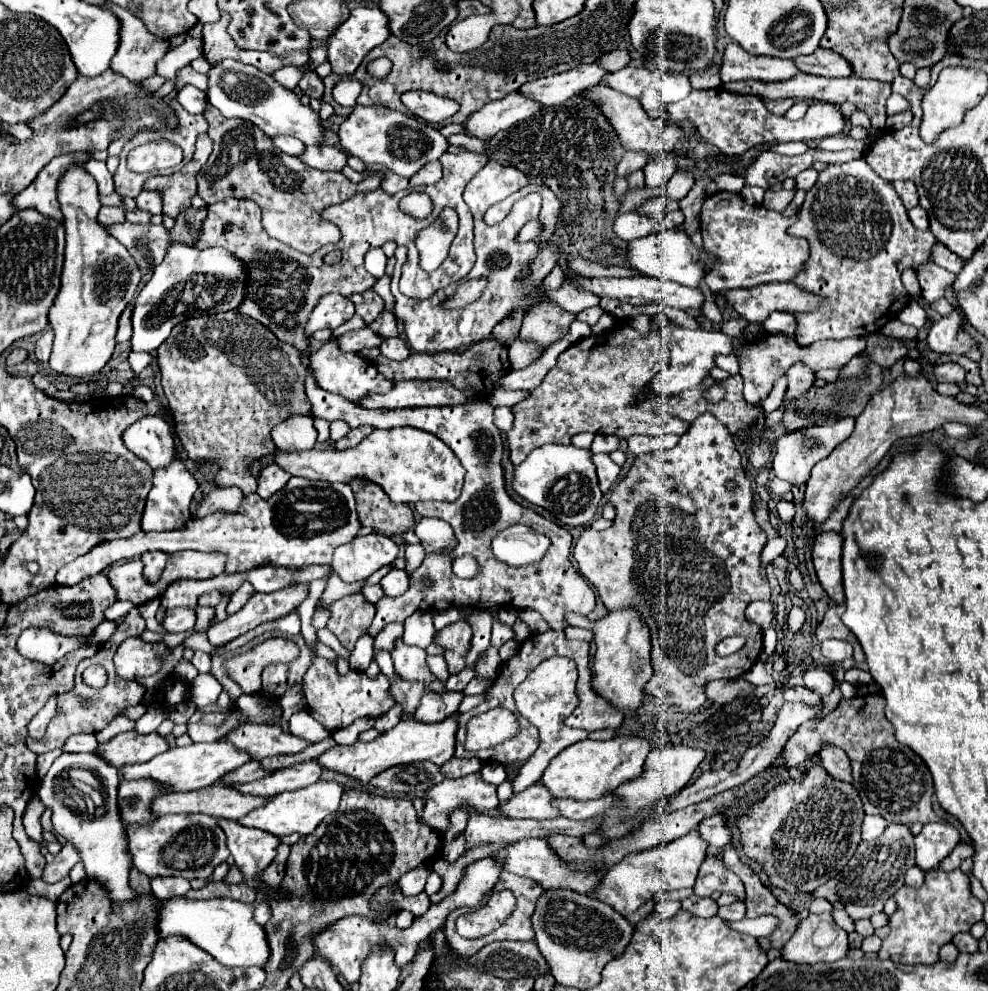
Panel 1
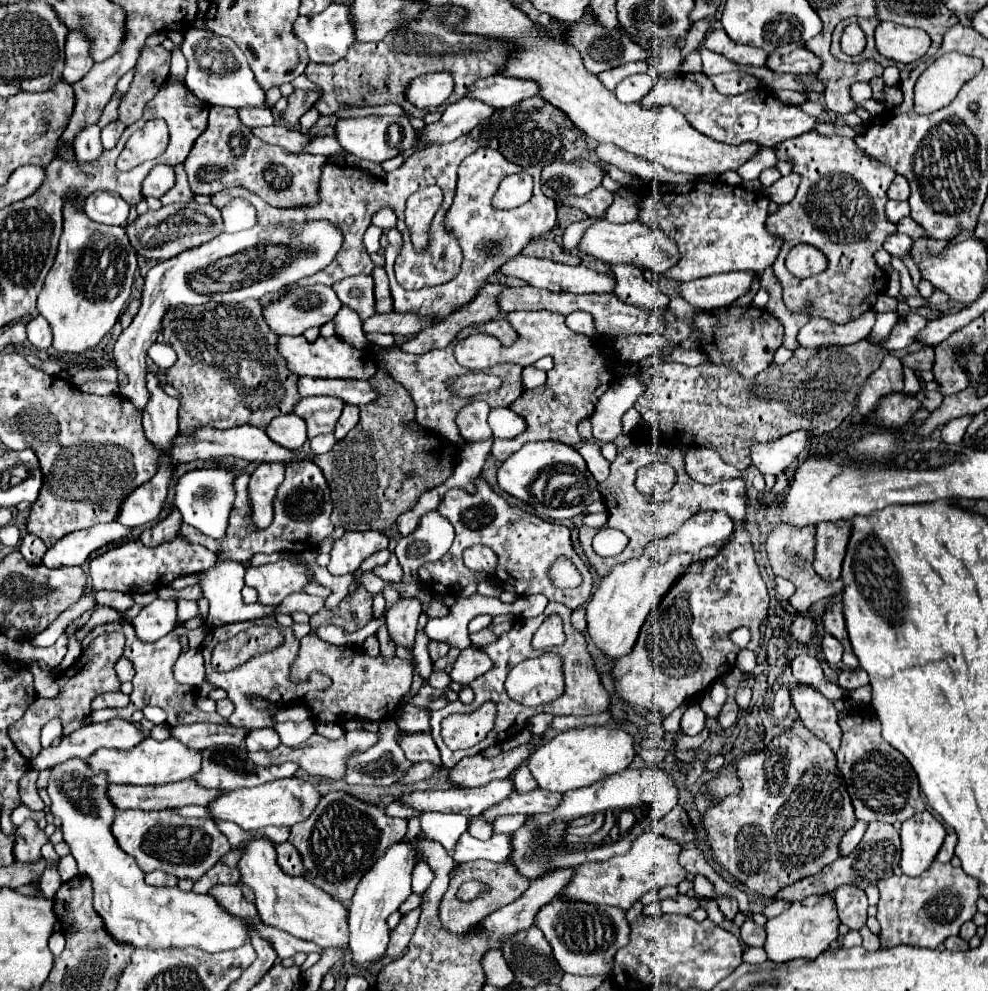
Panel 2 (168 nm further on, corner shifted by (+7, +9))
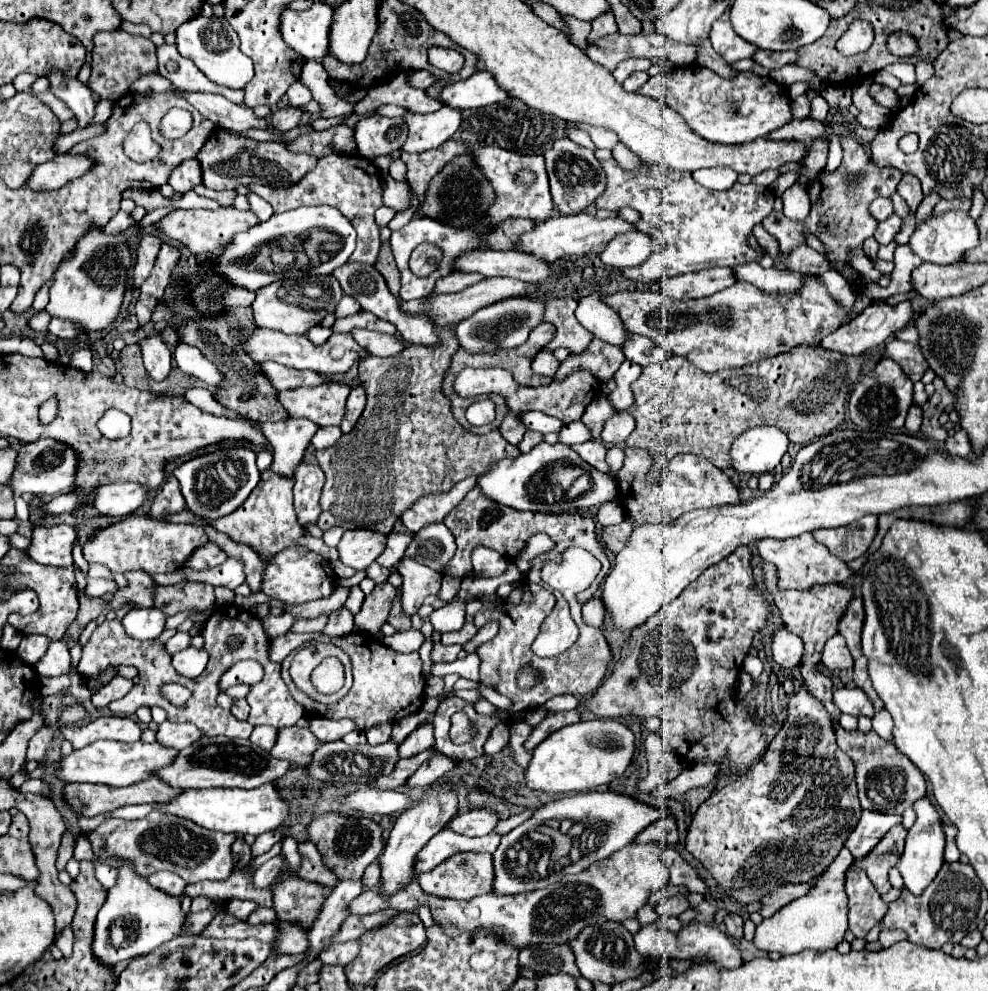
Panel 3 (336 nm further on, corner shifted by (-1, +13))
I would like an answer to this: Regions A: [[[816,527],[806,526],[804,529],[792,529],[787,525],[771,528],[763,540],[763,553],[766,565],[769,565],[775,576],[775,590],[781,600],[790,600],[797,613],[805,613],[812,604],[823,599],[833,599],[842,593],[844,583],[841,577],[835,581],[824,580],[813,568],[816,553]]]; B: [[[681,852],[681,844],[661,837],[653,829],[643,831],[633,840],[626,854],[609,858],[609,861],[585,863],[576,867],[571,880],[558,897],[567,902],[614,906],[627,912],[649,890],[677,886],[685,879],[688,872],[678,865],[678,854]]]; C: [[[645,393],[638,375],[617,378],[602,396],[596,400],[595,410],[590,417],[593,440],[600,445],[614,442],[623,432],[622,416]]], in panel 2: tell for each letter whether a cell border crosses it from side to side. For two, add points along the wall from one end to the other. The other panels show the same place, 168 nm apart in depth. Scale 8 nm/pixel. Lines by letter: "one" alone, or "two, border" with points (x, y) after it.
A: two, border (776, 575), (785, 577), (793, 585), (793, 593), (790, 600)
B: one
C: one

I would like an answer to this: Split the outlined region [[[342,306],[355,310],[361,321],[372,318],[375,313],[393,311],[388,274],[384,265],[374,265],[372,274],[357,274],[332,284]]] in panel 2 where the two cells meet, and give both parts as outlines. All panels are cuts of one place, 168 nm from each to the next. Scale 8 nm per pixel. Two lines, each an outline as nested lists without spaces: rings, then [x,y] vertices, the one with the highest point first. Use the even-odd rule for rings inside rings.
[[[374,265],[372,274],[370,275],[373,277],[374,281],[376,313],[383,314],[393,311],[390,283],[384,265]]]
[[[357,274],[332,284],[332,288],[342,306],[355,310],[361,321],[372,318],[376,313],[373,277],[368,274]]]

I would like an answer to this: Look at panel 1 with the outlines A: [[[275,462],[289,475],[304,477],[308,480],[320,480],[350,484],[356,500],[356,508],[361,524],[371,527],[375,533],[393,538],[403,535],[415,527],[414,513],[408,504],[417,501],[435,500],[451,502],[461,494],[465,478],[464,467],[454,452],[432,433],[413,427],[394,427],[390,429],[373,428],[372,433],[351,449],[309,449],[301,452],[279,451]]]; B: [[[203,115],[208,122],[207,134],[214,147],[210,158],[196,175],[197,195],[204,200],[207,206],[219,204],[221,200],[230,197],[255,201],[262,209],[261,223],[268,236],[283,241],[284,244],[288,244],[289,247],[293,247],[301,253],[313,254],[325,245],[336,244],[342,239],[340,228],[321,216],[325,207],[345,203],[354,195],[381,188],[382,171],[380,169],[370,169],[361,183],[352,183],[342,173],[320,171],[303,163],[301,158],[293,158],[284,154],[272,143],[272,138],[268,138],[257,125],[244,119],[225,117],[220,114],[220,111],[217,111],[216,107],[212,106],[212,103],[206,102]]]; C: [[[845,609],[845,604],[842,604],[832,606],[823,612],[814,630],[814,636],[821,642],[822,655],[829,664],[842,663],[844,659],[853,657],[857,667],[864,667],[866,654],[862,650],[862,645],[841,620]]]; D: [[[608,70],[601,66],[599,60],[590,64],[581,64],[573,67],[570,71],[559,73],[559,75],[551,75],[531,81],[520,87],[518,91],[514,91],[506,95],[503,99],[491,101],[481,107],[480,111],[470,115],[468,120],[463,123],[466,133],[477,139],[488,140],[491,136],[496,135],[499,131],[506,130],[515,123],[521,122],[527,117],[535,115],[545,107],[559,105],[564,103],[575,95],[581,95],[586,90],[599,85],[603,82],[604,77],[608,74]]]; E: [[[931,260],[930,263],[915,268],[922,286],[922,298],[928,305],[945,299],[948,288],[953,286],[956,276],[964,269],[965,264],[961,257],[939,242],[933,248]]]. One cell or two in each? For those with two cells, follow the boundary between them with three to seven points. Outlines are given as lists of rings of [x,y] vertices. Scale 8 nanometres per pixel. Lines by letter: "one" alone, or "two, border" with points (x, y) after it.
A: two, border (350, 483), (354, 478), (364, 478), (375, 483), (394, 503), (407, 504)
B: one
C: two, border (821, 642), (830, 638), (846, 640), (851, 645), (853, 656)
D: two, border (519, 89), (523, 94), (538, 100), (545, 106)
E: two, border (932, 262), (944, 268), (956, 275)

